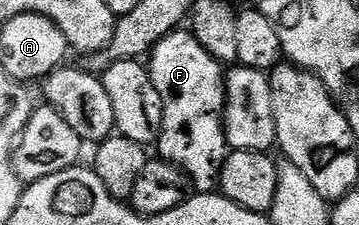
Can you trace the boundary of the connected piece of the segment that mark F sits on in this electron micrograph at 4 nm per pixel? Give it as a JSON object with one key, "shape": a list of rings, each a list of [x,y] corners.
{"shape":[[[179,28],[154,45],[148,55],[148,69],[164,106],[162,134],[156,143],[161,161],[171,162],[190,177],[197,193],[215,193],[228,153],[226,130],[222,127],[222,114],[226,111],[223,64],[200,46],[189,29]]]}

